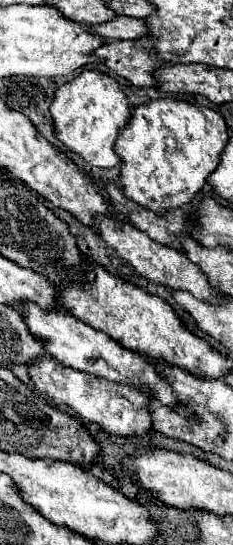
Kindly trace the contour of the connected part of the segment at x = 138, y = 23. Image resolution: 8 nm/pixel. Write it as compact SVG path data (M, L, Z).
M116 16L114 20L110 20L106 24L90 26L90 30L100 32L100 36L106 38L108 42L112 42L112 40L136 40L136 38L150 34L146 20L130 18L130 16Z

